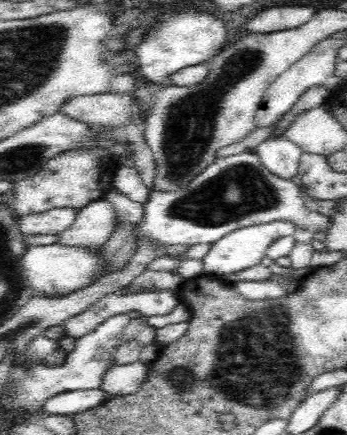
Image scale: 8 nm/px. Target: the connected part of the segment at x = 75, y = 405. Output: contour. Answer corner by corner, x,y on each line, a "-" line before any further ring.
101,388
64,391
49,397
43,405
42,413
71,416
94,407
99,407
99,405
104,404
111,397

